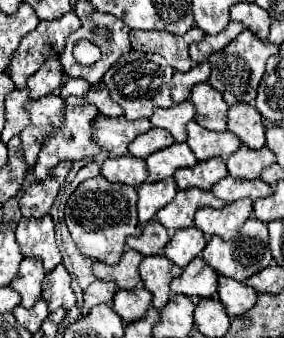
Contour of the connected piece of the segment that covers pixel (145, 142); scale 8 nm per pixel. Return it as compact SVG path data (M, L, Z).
M153 127L153 129L141 133L139 137L135 137L135 139L129 143L129 153L131 153L133 157L145 159L147 155L151 155L151 153L155 153L155 151L159 151L159 149L165 149L165 147L169 147L169 145L173 145L171 133L165 131L165 129Z

